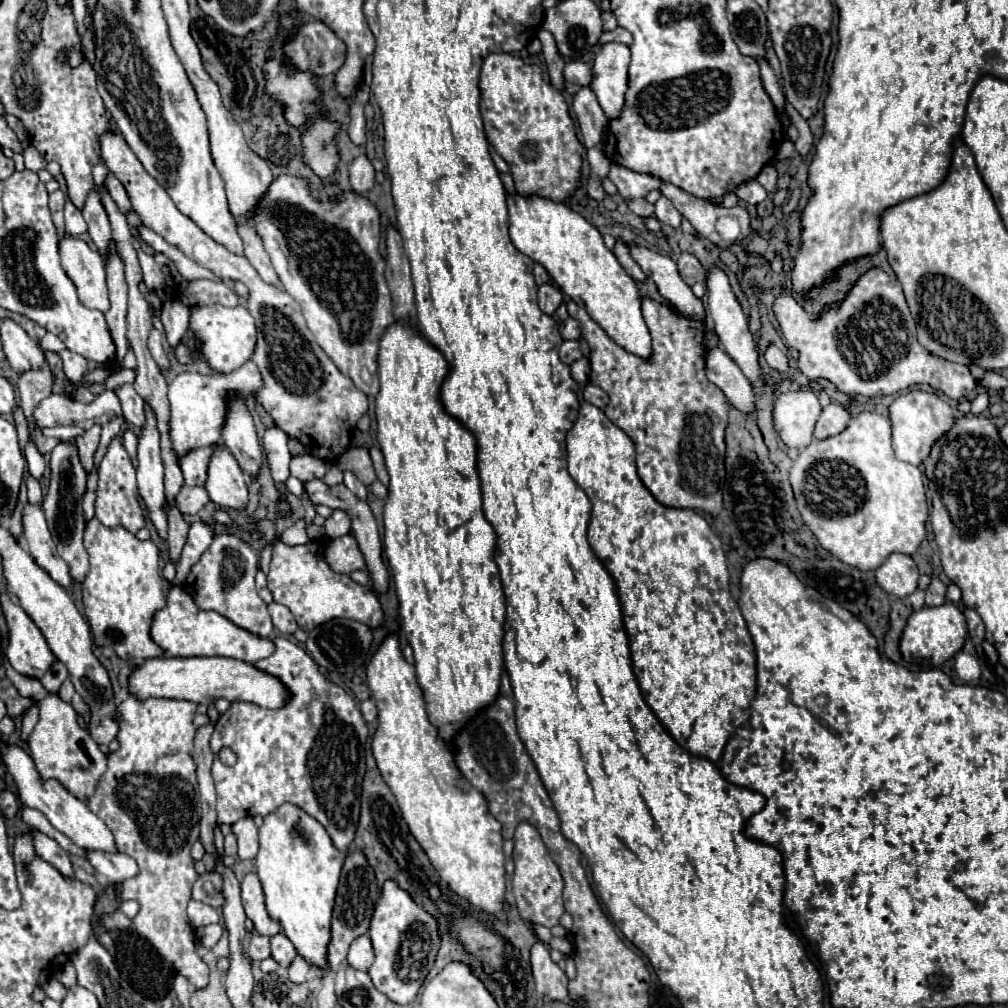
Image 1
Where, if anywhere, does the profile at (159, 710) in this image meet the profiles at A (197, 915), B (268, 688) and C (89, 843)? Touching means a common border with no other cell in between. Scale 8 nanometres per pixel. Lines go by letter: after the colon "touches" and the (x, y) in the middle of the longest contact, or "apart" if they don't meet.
A: touches (186, 910)
B: touches (163, 697)
C: touches (104, 823)

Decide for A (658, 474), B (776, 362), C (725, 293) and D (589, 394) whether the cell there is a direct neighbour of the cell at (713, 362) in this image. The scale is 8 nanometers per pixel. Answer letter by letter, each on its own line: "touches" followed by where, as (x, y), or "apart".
A: touches (706, 374)
B: apart
C: touches (732, 359)
D: apart

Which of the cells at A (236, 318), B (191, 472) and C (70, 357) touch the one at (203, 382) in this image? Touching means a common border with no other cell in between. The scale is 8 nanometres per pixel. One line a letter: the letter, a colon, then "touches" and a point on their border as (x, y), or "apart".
A: touches (234, 370)
B: touches (198, 448)
C: apart

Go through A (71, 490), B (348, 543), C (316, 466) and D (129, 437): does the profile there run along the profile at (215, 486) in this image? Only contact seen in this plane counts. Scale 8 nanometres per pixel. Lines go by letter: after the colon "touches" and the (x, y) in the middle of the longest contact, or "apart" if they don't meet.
A: apart
B: apart
C: apart
D: apart

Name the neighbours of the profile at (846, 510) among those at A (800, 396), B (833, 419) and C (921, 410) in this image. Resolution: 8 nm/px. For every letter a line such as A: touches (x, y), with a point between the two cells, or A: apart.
A: touches (806, 446)
B: touches (833, 435)
C: touches (904, 461)

